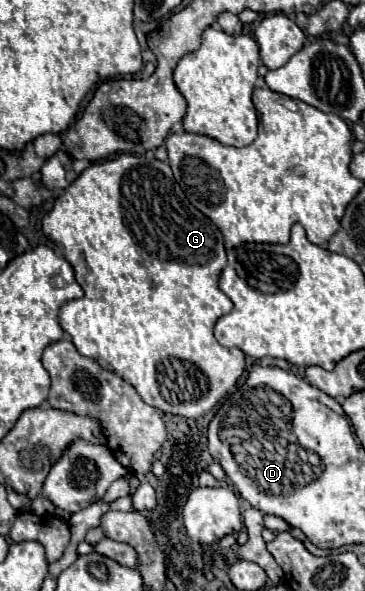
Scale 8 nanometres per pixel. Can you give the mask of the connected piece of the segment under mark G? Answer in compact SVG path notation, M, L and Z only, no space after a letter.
M120 154L114 160L106 160L106 162L96 162L90 164L54 202L54 208L48 216L44 216L42 220L42 230L44 234L62 250L58 250L72 266L76 272L76 280L84 290L84 298L80 300L72 300L66 302L60 308L58 320L60 326L70 334L76 350L82 356L94 358L102 368L112 370L114 374L118 374L120 378L124 378L128 384L134 386L134 390L140 394L140 398L154 406L160 408L166 414L178 414L184 418L200 418L206 412L210 412L238 382L238 378L244 372L246 366L246 356L240 348L224 348L218 344L218 340L214 338L212 330L214 324L220 316L228 314L232 310L232 300L218 288L218 280L220 274L226 266L226 252L224 252L224 238L222 232L218 230L216 224L212 224L204 214L200 214L184 196L182 188L174 182L172 178L172 170L166 162L160 162L156 158L146 158L146 156L138 156L138 154Z

